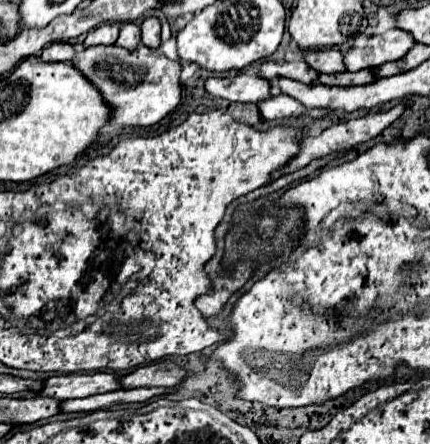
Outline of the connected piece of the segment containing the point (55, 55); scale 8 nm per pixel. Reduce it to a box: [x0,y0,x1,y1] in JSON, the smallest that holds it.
[40,42,74,62]

